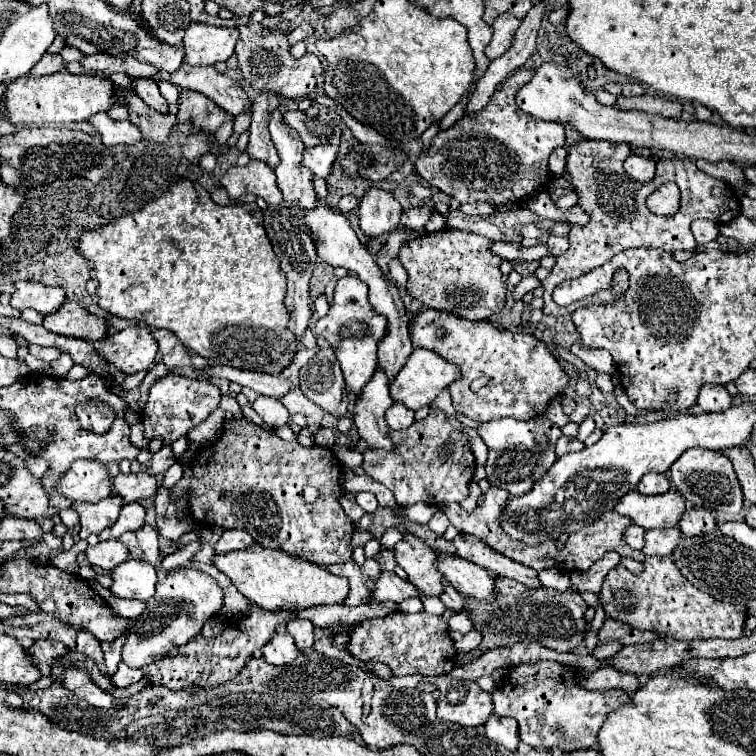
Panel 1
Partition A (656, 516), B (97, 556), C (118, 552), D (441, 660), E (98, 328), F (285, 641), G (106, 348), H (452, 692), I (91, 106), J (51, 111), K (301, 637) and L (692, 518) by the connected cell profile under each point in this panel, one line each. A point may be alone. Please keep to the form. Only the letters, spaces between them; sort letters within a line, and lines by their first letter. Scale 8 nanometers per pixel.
A
B C
D
E
F
G
H
I J
K
L

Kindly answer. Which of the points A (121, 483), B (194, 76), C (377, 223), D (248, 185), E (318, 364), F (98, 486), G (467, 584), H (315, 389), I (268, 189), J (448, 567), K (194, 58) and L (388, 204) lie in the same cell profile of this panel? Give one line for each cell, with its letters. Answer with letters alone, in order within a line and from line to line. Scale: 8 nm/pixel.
A
B
C L
D I
E H
F
G J
K

